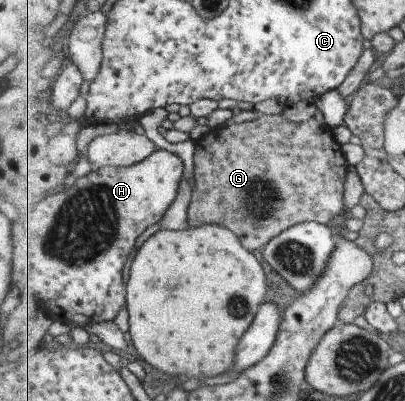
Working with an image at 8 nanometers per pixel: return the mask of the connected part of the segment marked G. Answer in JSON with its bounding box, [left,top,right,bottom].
[188,115,349,252]

